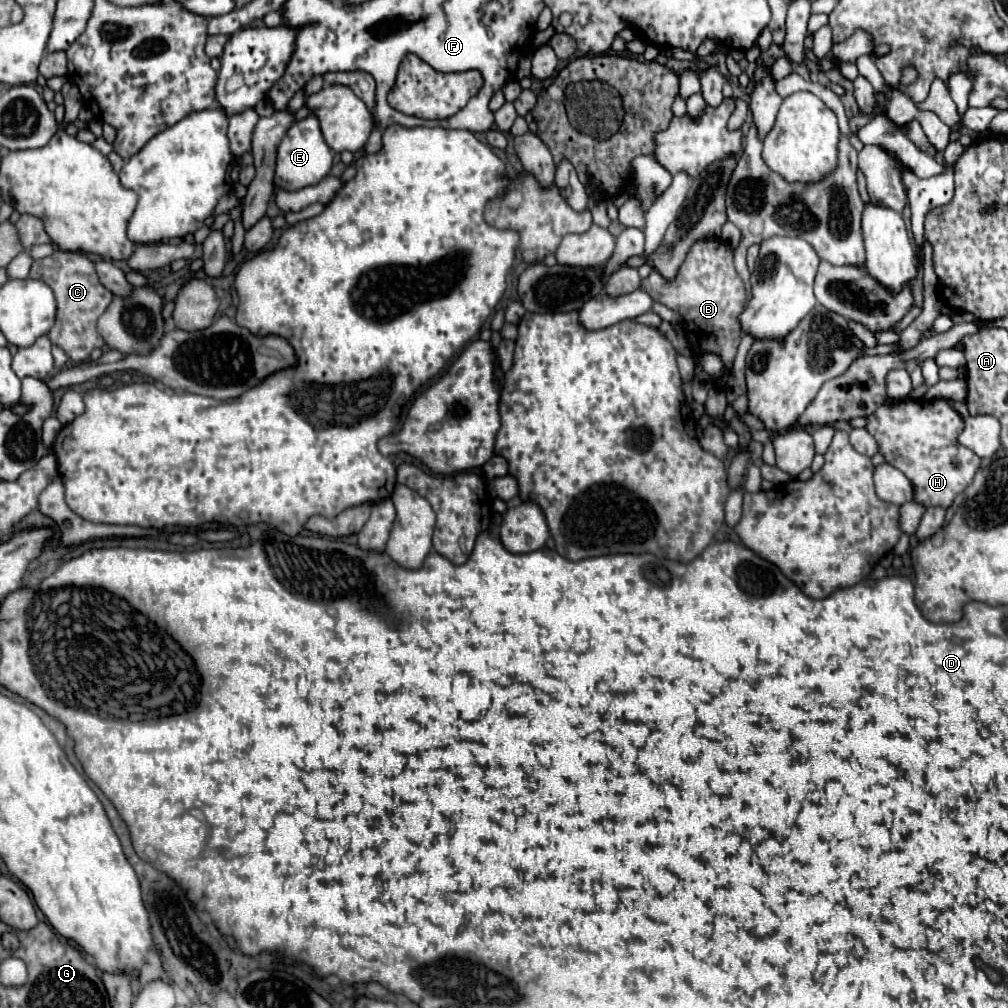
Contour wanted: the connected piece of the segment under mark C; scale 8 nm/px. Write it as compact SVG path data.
M54 250L52 256L36 260L32 264L30 278L46 282L56 296L56 304L58 304L56 324L48 332L48 338L52 344L60 346L74 362L84 362L86 358L90 358L90 352L94 348L102 348L104 340L100 338L100 334L96 330L96 322L98 322L100 314L104 314L104 310L110 306L114 296L110 290L106 290L100 284L96 266L86 254Z

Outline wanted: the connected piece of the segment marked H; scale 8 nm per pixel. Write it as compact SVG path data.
M918 398L900 404L882 404L866 420L866 430L876 438L878 452L884 456L886 464L906 474L914 486L914 502L924 508L948 508L972 482L976 468L980 468L980 458L956 440L962 430L962 418L946 398Z

